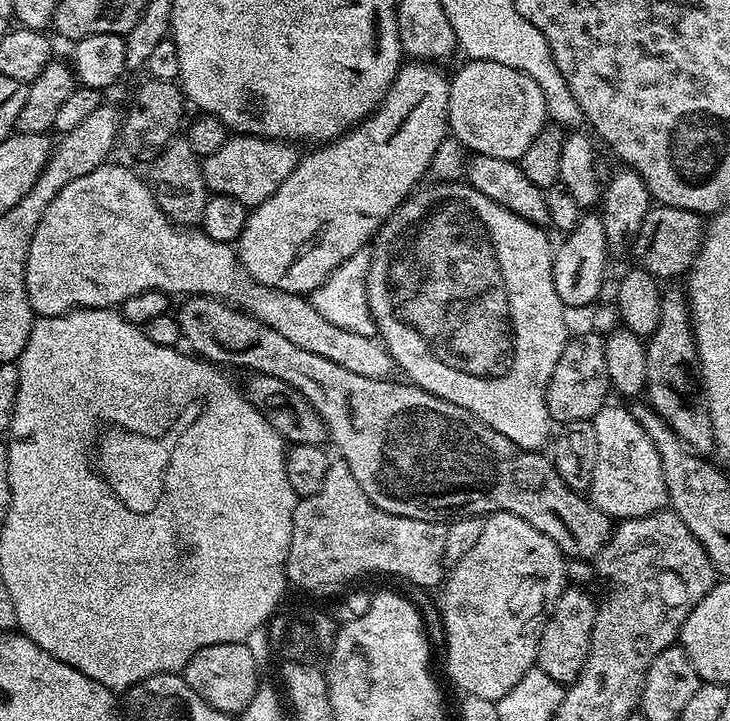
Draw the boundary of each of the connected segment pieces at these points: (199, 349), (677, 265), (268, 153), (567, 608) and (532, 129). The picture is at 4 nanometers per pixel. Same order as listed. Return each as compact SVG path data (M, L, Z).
M188 296L185 301L180 312L175 313L181 341L185 345L188 343L187 347L209 364L225 369L249 368L249 373L270 374L294 386L294 390L303 394L310 406L318 410L322 422L328 427L330 444L340 451L337 452L339 459L350 466L350 474L354 474L358 486L366 490L366 498L370 498L374 506L390 514L437 522L462 516L486 517L493 512L514 514L530 522L534 530L542 530L542 534L546 534L546 538L550 538L560 553L572 562L591 561L611 538L613 517L595 508L587 495L571 489L559 477L553 461L547 455L543 456L543 451L519 448L506 438L506 434L498 434L498 430L486 426L486 422L462 410L462 406L454 406L411 382L399 384L396 378L362 378L362 374L354 374L354 370L346 370L338 366L338 362L330 362L330 358L310 354L310 350L294 346L290 338L282 338L278 330L255 320L231 303L214 296Z
M665 204L652 206L645 214L645 220L636 234L634 241L635 263L660 282L672 280L675 276L683 277L691 269L697 254L700 253L705 235L706 220L701 213Z
M232 134L226 142L222 142L221 148L214 150L214 154L201 159L202 178L209 193L238 198L238 202L251 210L266 202L266 198L270 198L270 194L274 194L278 186L282 186L282 182L286 182L286 178L290 178L290 174L296 169L301 153L292 148L295 147L283 140Z
M565 587L564 593L554 602L554 610L548 615L546 626L540 635L536 664L554 682L569 685L576 681L582 666L588 661L588 651L592 641L592 631L596 621L597 601L591 600L580 588Z
M468 60L456 73L451 73L448 86L448 127L454 139L464 145L469 153L518 162L534 138L538 138L547 120L546 98L538 82L518 70L510 70L510 66L502 66L502 62Z

